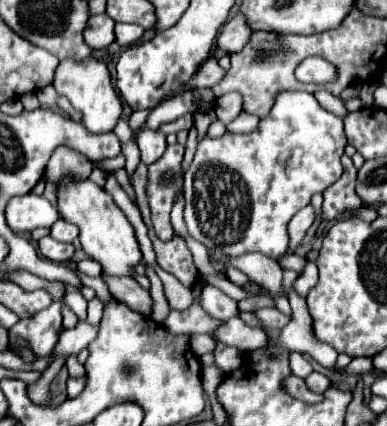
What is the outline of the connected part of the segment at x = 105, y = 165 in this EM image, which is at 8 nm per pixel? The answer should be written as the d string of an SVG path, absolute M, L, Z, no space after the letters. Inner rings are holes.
M123 155L113 157L113 159L101 159L101 161L93 161L93 167L101 169L101 171L107 171L107 173L111 173L111 171L115 171L115 169L119 169L119 167L123 167L123 165L125 165L125 157L123 157Z

